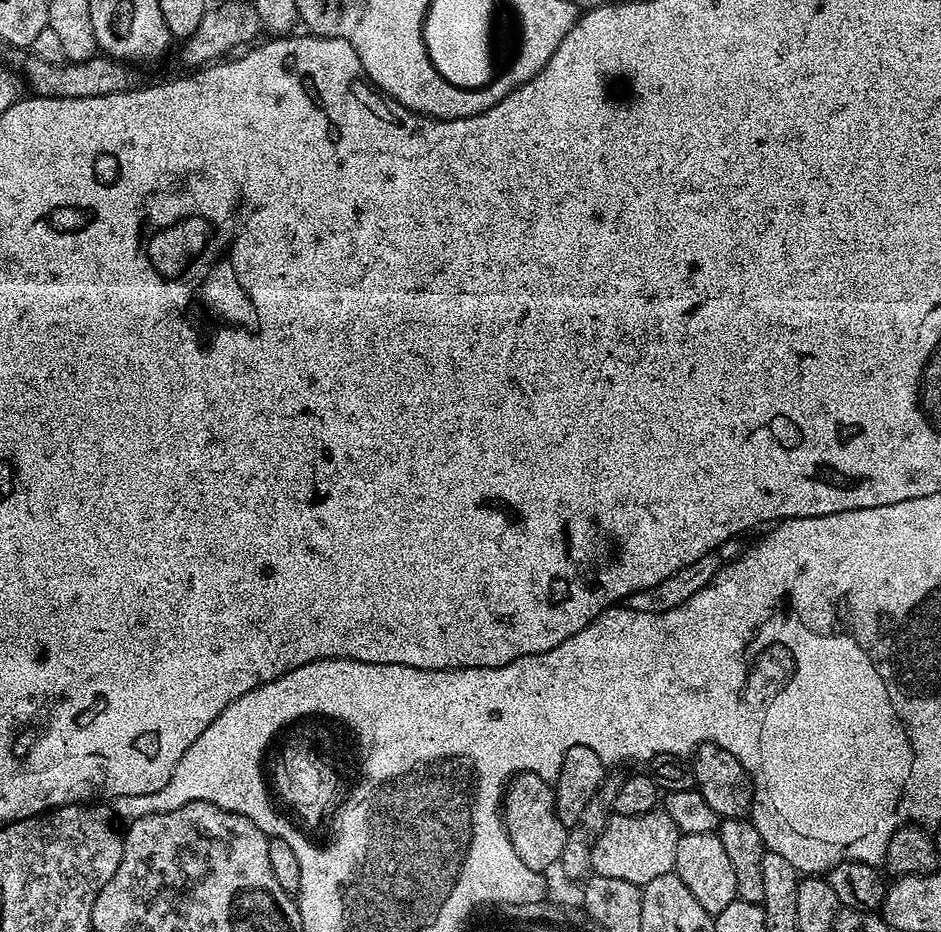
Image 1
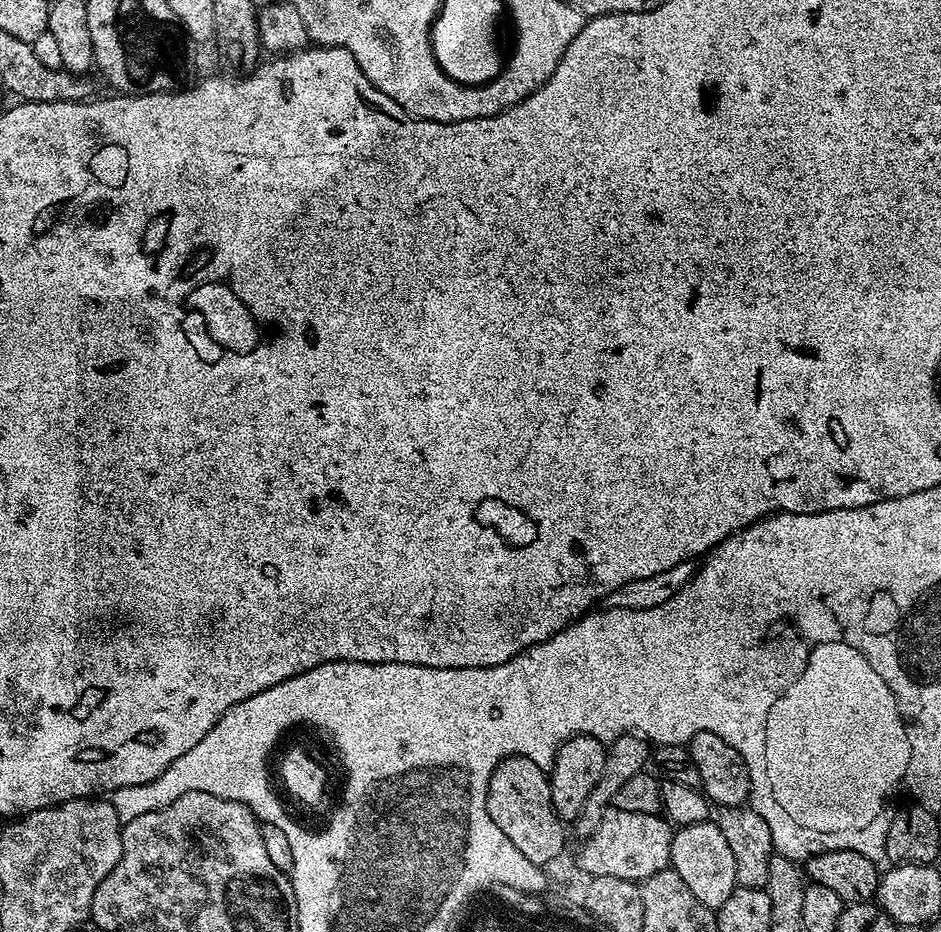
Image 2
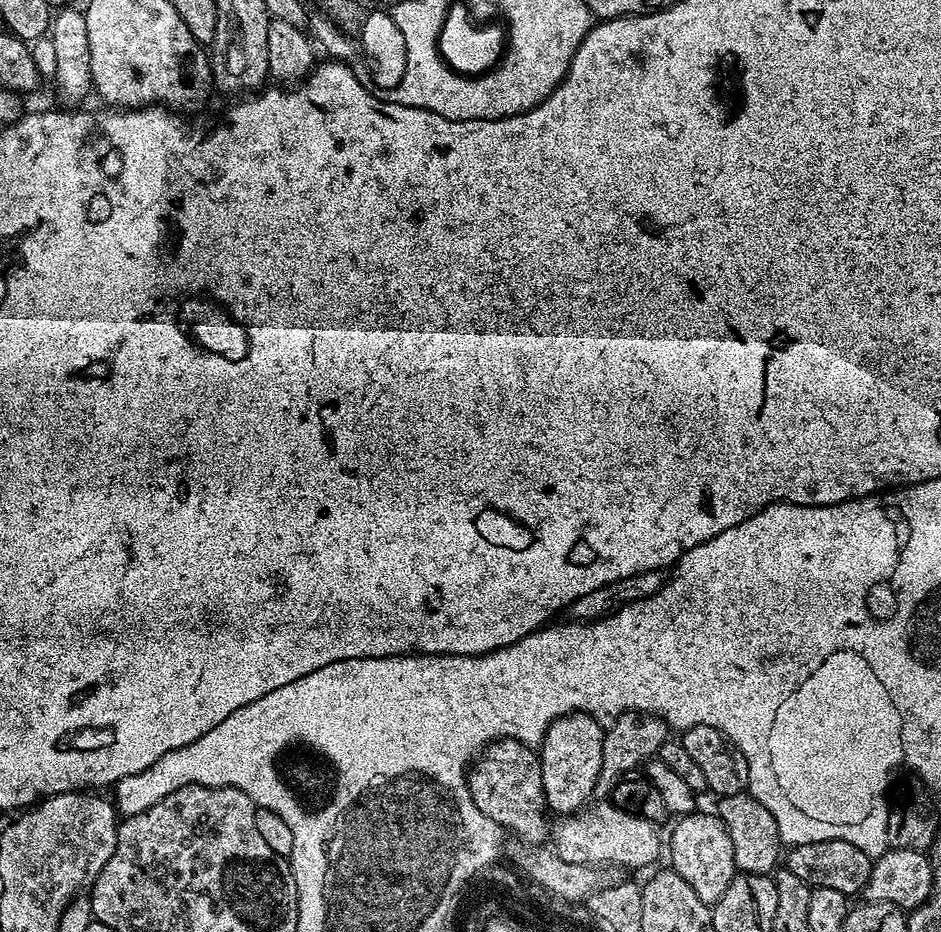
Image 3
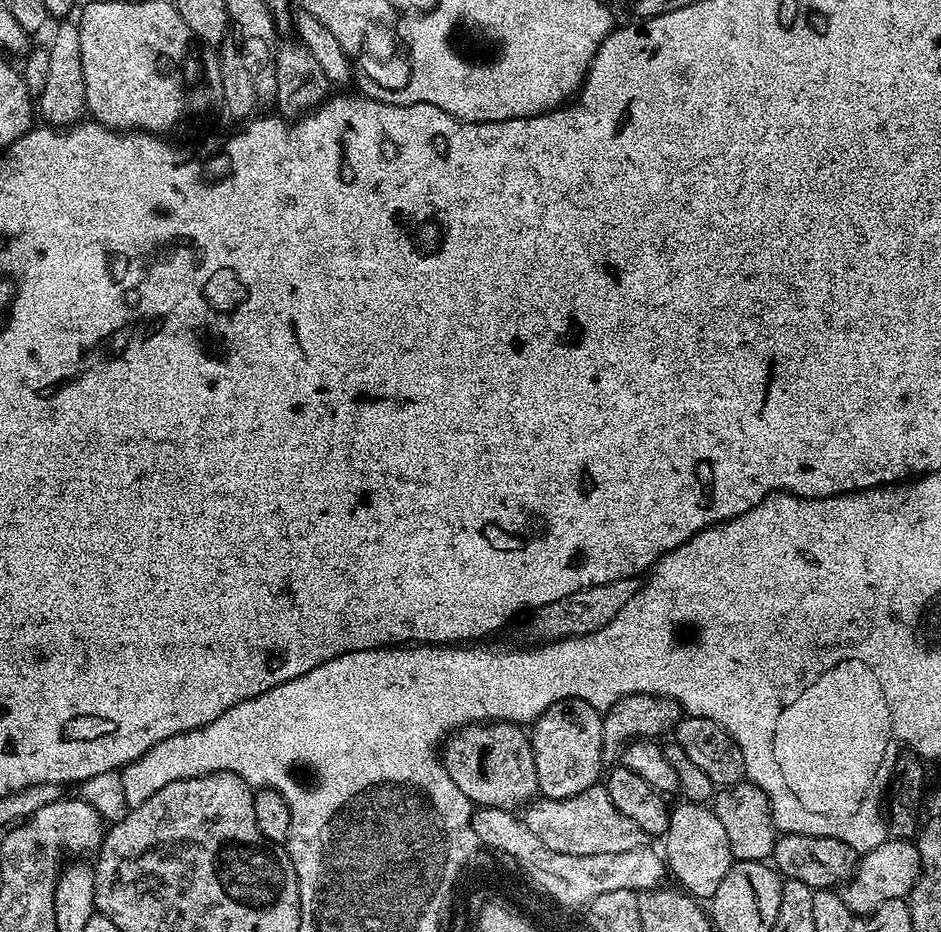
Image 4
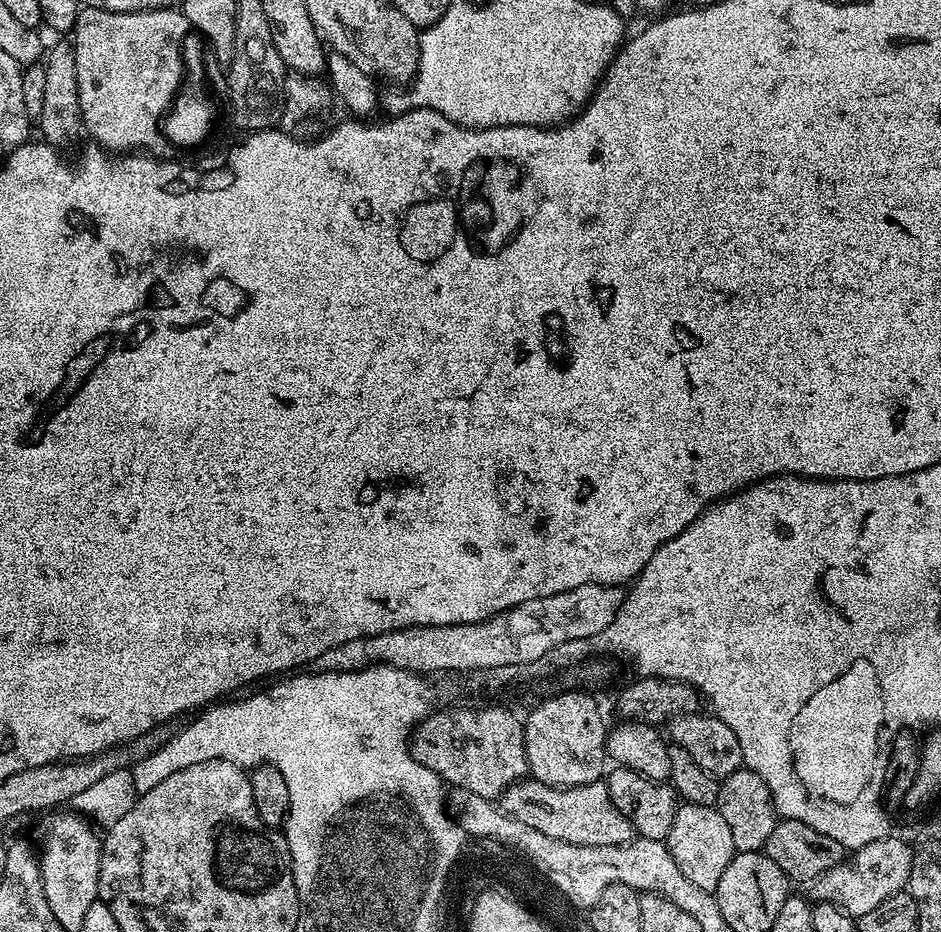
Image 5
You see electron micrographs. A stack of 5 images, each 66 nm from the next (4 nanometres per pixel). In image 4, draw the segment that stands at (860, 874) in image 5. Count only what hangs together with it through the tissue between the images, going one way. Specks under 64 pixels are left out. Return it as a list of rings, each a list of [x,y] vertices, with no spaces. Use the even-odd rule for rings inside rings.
[[[889,838],[877,848],[872,848],[859,857],[855,872],[843,885],[842,895],[851,912],[867,914],[882,906],[882,902],[905,899],[911,893],[919,876],[920,851],[917,850],[915,843],[912,840]]]

